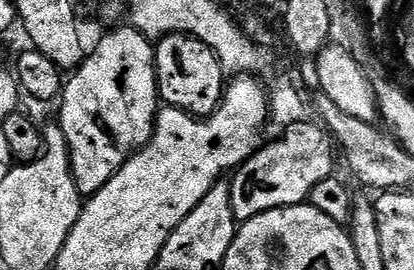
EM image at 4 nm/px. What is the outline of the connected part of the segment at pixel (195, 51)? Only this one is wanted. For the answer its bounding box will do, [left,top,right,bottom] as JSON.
[155,32,225,118]

